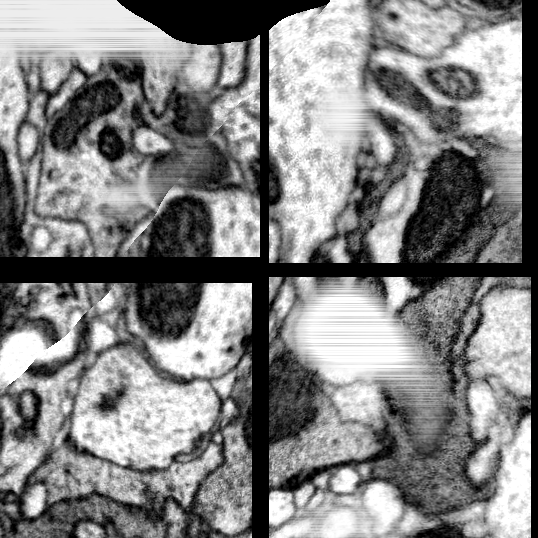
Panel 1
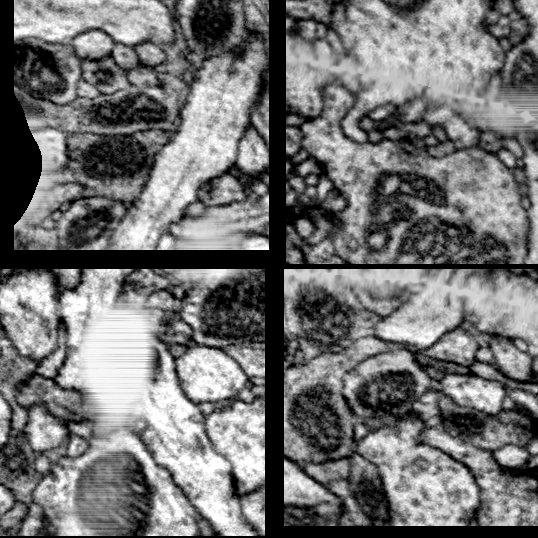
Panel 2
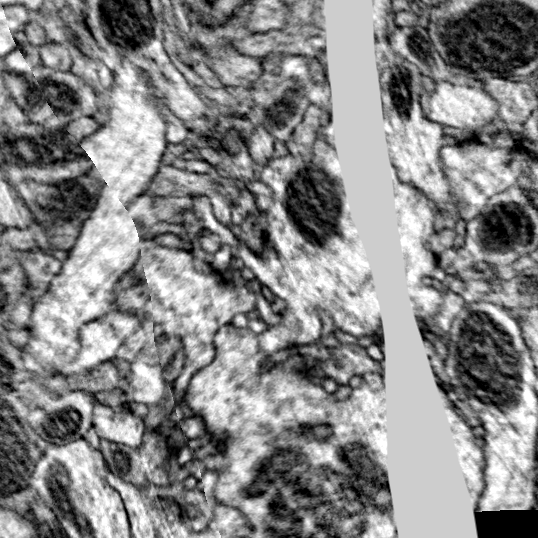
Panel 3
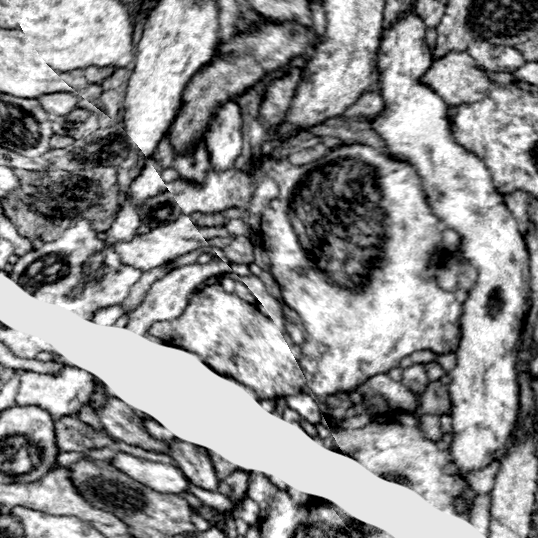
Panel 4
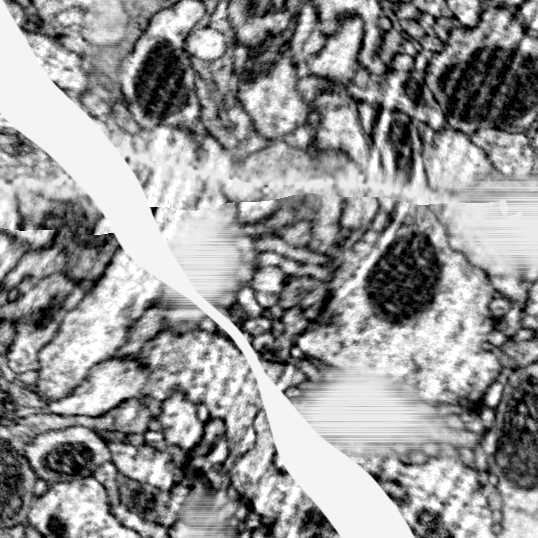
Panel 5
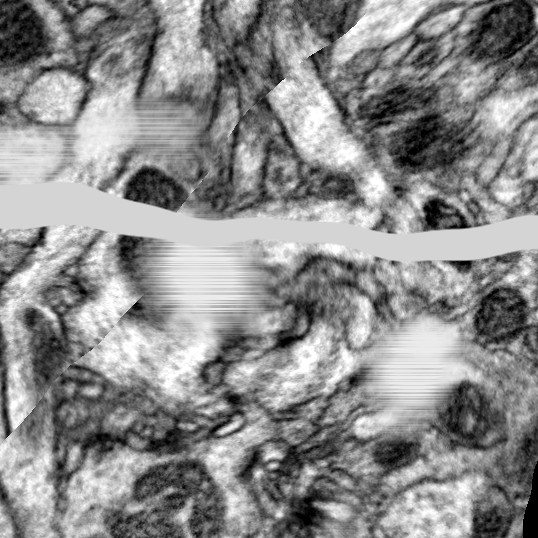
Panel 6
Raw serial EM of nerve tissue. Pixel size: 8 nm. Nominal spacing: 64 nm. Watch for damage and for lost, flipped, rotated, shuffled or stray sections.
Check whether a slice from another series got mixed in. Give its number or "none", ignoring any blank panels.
1

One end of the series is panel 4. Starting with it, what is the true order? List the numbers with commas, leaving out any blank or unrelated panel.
4, 6, 2, 5, 3

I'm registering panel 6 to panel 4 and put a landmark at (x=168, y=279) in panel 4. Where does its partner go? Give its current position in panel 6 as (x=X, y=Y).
(x=355, y=295)

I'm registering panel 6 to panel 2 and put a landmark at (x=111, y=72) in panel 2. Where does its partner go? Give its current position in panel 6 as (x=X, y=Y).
(x=419, y=55)

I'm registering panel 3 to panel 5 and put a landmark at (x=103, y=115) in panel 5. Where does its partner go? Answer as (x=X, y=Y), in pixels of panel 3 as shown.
(x=66, y=42)

